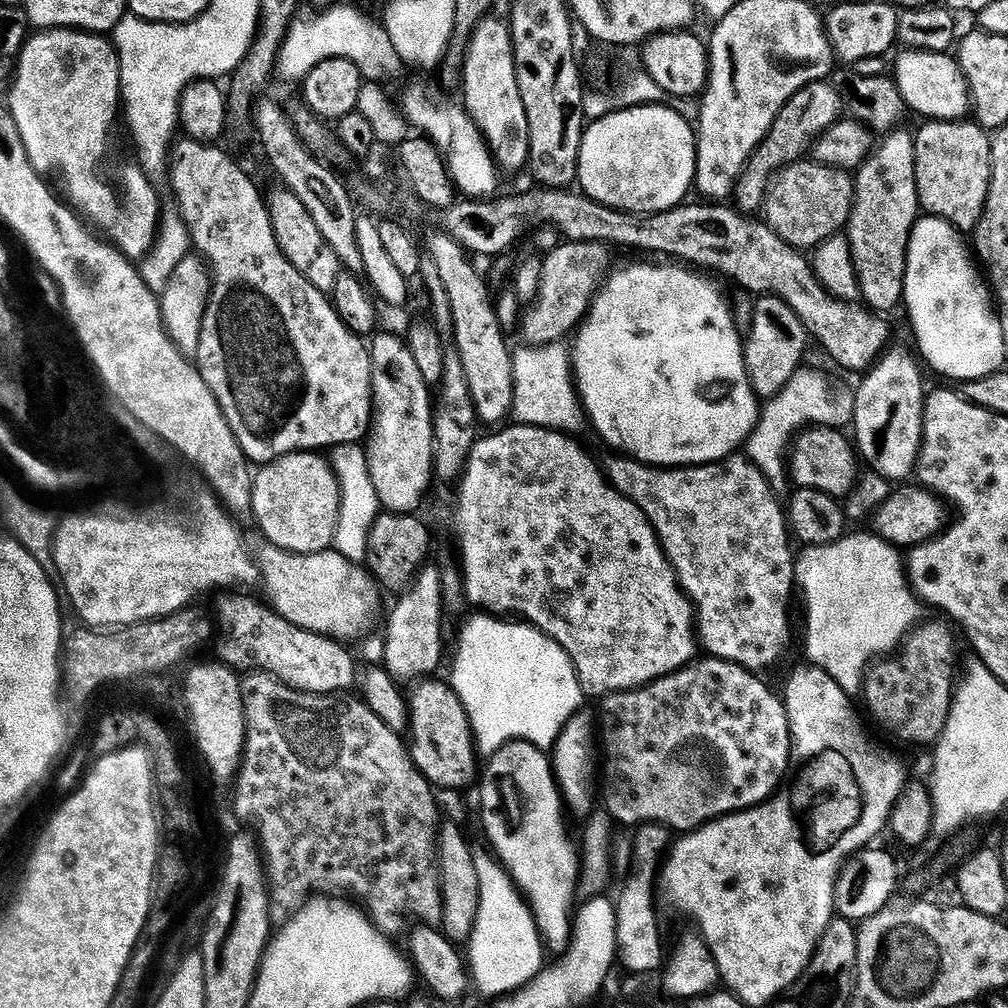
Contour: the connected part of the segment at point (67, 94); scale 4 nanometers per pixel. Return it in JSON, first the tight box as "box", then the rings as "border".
{"box":[6,28,162,262],"border":[[[70,28],[40,30],[35,35],[33,40],[31,37],[25,43],[18,57],[18,67],[6,96],[6,107],[18,126],[26,154],[38,175],[45,178],[53,176],[60,180],[64,187],[63,195],[81,217],[89,221],[92,219],[97,224],[95,227],[119,248],[123,256],[133,262],[140,262],[156,244],[162,210],[160,196],[156,193],[157,185],[139,166],[126,169],[120,176],[120,192],[124,195],[124,204],[115,186],[104,177],[103,164],[104,155],[108,152],[108,139],[112,136],[116,115],[122,112],[119,58],[113,41],[94,32]]]}

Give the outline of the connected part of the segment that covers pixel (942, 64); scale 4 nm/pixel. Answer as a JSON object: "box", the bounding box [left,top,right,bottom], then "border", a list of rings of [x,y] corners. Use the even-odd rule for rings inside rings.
{"box":[894,52,972,120],"border":[[[901,52],[896,60],[894,79],[907,107],[928,120],[964,120],[972,107],[972,96],[959,59],[952,57],[951,60],[948,52]]]}

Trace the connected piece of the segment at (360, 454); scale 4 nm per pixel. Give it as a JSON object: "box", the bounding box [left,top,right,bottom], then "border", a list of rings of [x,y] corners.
{"box":[328,442,382,563],"border":[[[358,442],[333,445],[328,461],[338,478],[339,514],[333,547],[347,560],[363,563],[367,559],[369,532],[382,511],[378,494],[372,485],[365,447]]]}

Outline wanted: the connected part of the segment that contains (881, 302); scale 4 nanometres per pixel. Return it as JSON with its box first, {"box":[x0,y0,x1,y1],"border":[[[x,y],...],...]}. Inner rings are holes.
{"box":[846,132,922,314],"border":[[[904,132],[895,144],[888,140],[877,147],[855,173],[856,201],[848,220],[846,239],[856,267],[860,296],[868,306],[881,314],[901,307],[904,299],[904,275],[912,228],[922,215],[916,185],[914,136]]]}

